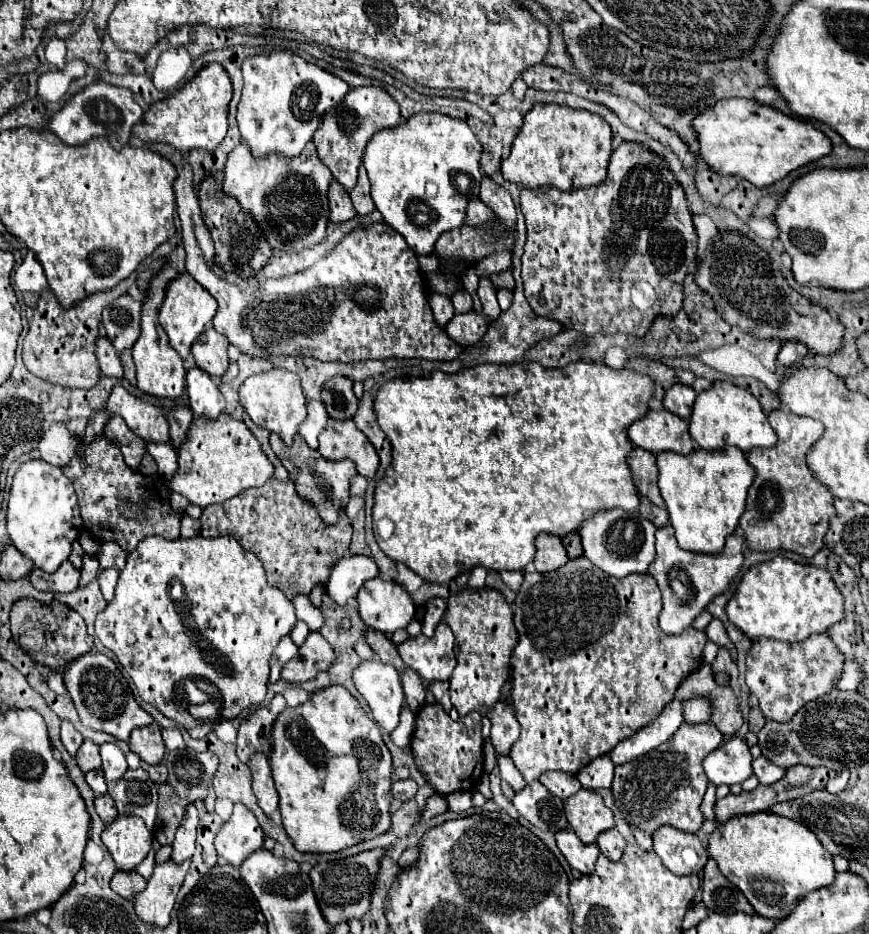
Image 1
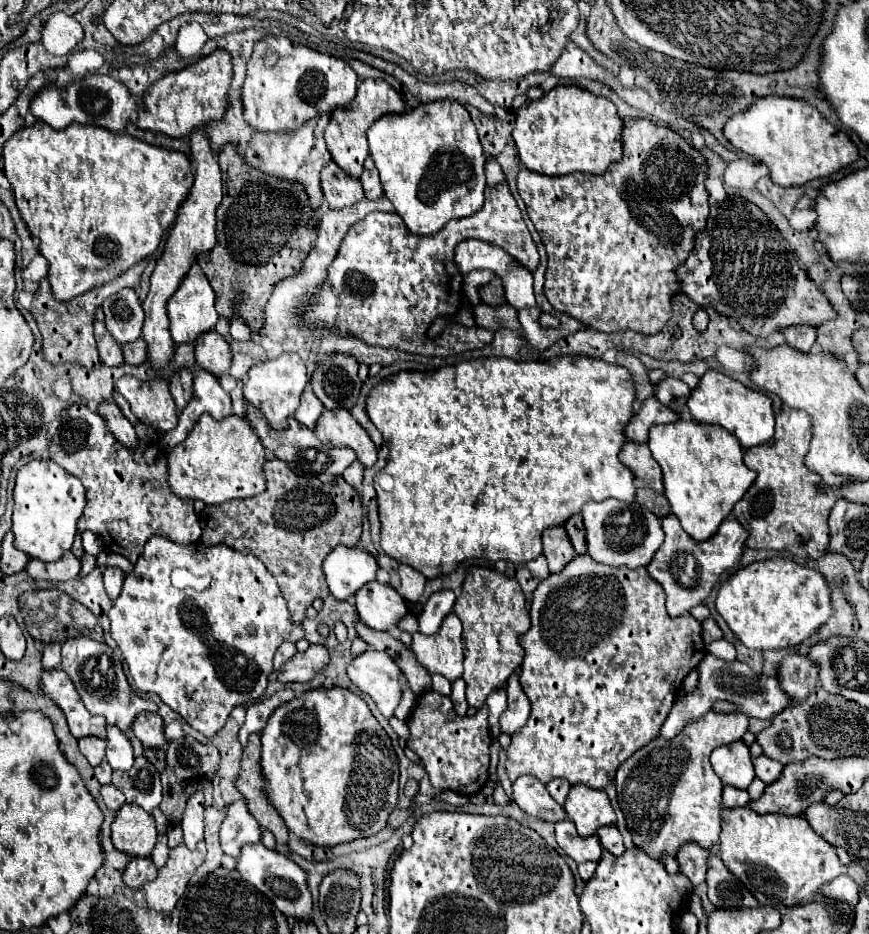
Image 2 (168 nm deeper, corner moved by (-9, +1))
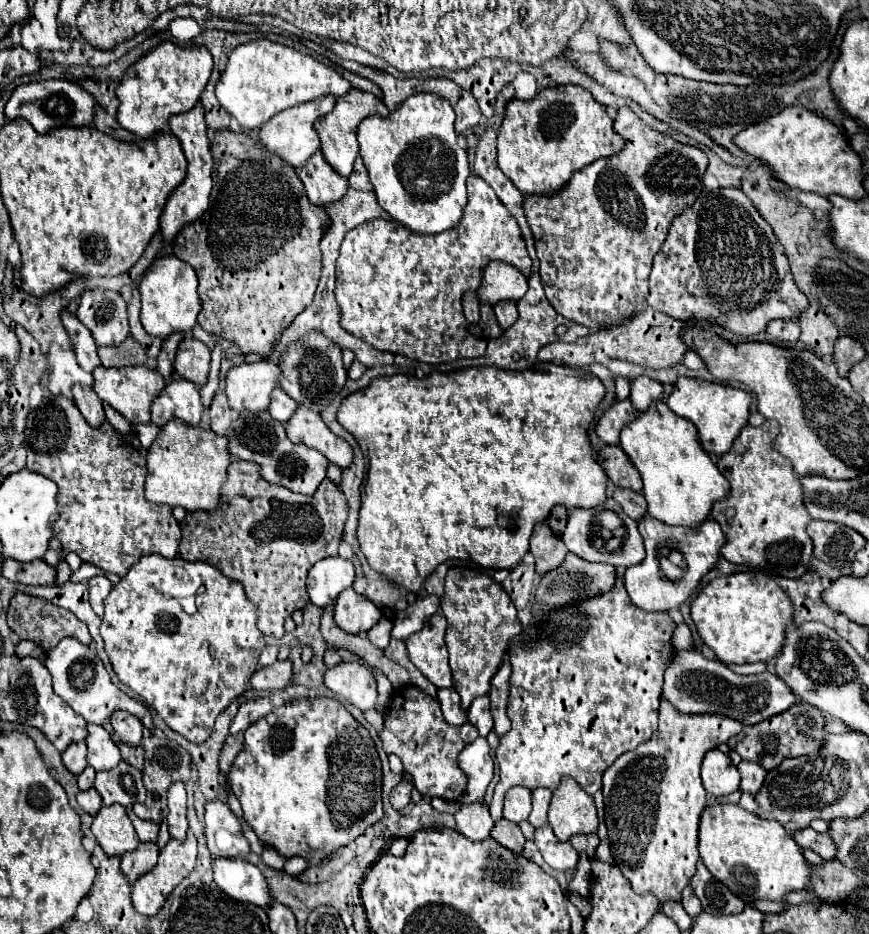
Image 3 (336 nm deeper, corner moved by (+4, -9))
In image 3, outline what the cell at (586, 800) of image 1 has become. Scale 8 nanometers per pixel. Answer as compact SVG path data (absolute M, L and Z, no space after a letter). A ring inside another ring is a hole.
M562 778L560 786L552 792L548 822L558 840L566 842L574 834L590 834L598 828L596 806L572 778Z

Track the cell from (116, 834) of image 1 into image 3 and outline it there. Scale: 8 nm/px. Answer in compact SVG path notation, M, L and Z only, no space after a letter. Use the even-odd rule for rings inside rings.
M120 804L102 806L94 816L90 828L102 850L110 856L122 856L124 852L132 852L140 842L126 808L122 808Z

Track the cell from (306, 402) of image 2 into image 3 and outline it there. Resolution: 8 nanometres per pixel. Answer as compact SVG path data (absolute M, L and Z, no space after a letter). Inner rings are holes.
M276 388L270 394L270 408L268 408L268 412L272 414L274 420L280 420L282 424L286 424L286 420L290 420L290 416L294 414L296 406L298 406L296 400L292 400L290 396L286 396L282 392L282 388Z

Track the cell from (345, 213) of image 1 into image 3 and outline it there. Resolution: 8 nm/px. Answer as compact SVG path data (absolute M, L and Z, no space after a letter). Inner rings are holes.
M320 150L314 152L302 168L298 168L298 178L304 182L310 202L320 206L340 200L348 188L348 180L326 164L326 158Z

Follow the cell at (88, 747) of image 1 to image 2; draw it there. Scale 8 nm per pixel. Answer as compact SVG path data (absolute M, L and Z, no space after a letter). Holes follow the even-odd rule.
M85 736L79 740L79 750L89 760L91 766L99 766L105 760L105 746L107 742L95 736Z

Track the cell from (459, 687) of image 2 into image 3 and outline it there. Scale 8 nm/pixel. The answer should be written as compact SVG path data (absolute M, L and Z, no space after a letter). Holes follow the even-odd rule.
M440 688L438 700L442 706L442 714L450 726L462 726L468 722L468 712L460 708L460 696L454 688Z

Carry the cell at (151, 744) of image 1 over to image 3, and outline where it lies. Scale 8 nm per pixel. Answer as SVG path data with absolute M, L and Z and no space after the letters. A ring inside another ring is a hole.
M114 710L114 714L110 716L110 722L112 722L112 728L116 732L116 736L126 742L126 744L134 744L138 746L140 740L142 740L142 722L130 714L130 712L124 712L124 710Z

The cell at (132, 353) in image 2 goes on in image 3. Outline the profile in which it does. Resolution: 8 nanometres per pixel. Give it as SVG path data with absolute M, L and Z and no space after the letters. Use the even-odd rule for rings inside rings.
M128 336L120 346L110 348L98 348L98 356L102 360L102 366L106 368L126 368L126 366L140 366L148 362L148 356L144 348Z

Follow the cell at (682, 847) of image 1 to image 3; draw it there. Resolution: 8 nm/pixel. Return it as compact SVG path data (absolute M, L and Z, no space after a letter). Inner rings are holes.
M686 886L684 892L682 892L682 906L684 906L684 910L688 912L690 918L696 918L696 916L702 912L700 900L698 900L696 894L690 890L690 886Z

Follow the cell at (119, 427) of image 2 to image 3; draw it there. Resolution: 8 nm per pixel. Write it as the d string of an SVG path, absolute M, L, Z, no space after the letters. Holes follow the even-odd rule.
M74 384L72 388L72 398L78 406L78 410L82 412L82 416L86 418L88 424L102 424L104 422L104 408L102 408L102 400L92 392L90 386L82 386L82 384Z

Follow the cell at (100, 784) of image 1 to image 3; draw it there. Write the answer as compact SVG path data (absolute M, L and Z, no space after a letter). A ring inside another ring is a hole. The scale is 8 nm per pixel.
M86 766L80 774L78 774L78 788L80 790L88 790L88 788L92 788L92 784L94 784L94 768L92 766Z

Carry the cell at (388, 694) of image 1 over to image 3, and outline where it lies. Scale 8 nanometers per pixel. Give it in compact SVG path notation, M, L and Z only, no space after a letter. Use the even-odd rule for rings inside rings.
M346 660L326 670L324 684L338 696L346 698L360 710L370 710L376 704L376 680L372 672L358 660Z

